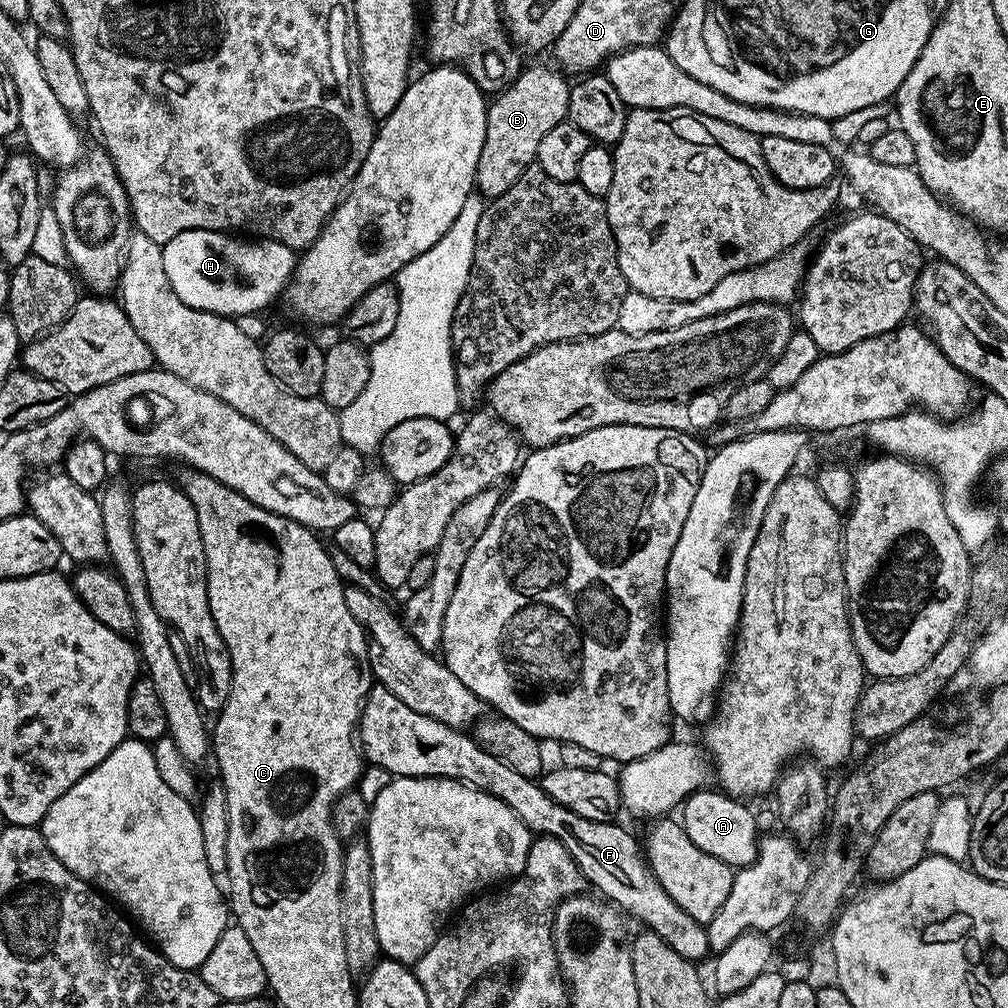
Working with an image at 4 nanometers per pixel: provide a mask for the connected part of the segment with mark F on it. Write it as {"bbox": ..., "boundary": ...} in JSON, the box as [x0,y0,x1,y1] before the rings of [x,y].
{"bbox":[358,682,709,962],"boundary":[[[376,682],[368,691],[368,697],[364,699],[364,706],[360,709],[358,747],[363,759],[369,765],[377,764],[378,767],[385,768],[389,772],[387,774],[389,777],[438,776],[442,780],[461,780],[464,784],[480,788],[494,798],[506,802],[506,806],[510,806],[510,810],[514,810],[514,814],[518,814],[518,818],[522,818],[522,822],[528,827],[529,832],[558,838],[558,842],[562,842],[562,846],[566,846],[566,850],[570,850],[570,858],[574,858],[585,881],[591,887],[593,884],[597,888],[595,891],[605,901],[611,902],[617,909],[627,913],[629,917],[631,917],[630,915],[637,916],[644,923],[641,925],[647,931],[660,935],[670,947],[678,950],[678,954],[682,954],[682,958],[700,962],[704,955],[709,955],[707,927],[701,921],[690,918],[690,914],[686,914],[686,910],[682,910],[682,906],[678,906],[678,902],[674,902],[674,898],[670,898],[670,894],[664,892],[663,886],[656,881],[656,877],[649,869],[645,853],[642,851],[641,841],[639,844],[620,825],[620,822],[611,824],[594,822],[566,810],[566,806],[554,802],[554,798],[547,796],[533,777],[518,774],[514,770],[510,770],[510,766],[506,766],[506,762],[498,762],[498,758],[486,754],[486,750],[482,750],[482,746],[476,743],[467,731],[446,726],[426,714],[418,714],[418,710],[410,710],[410,706],[406,706],[406,702],[402,702],[402,698],[398,698],[389,688]]]}

